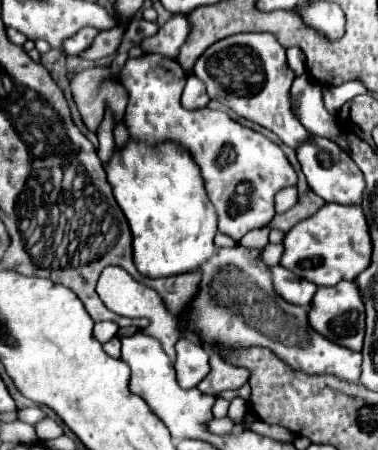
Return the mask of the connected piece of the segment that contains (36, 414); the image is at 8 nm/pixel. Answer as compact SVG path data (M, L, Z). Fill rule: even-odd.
M32 406L32 408L24 408L24 410L18 410L18 420L22 422L28 422L28 424L36 424L44 418L46 414L38 408L38 406Z

